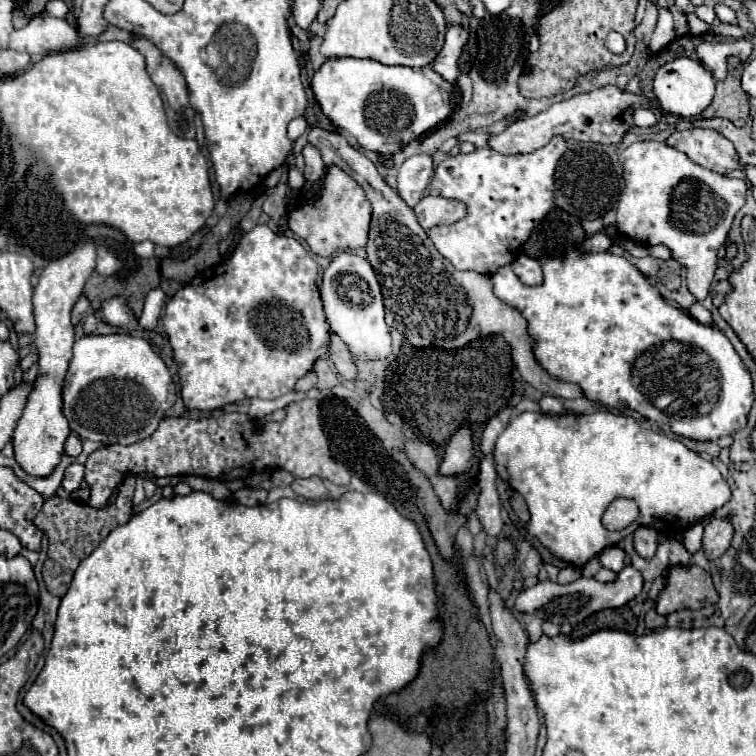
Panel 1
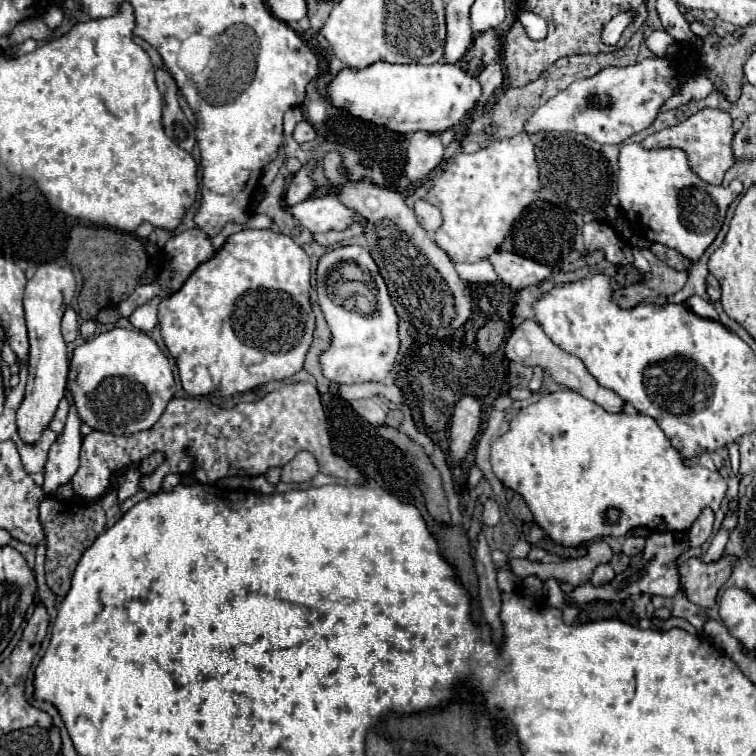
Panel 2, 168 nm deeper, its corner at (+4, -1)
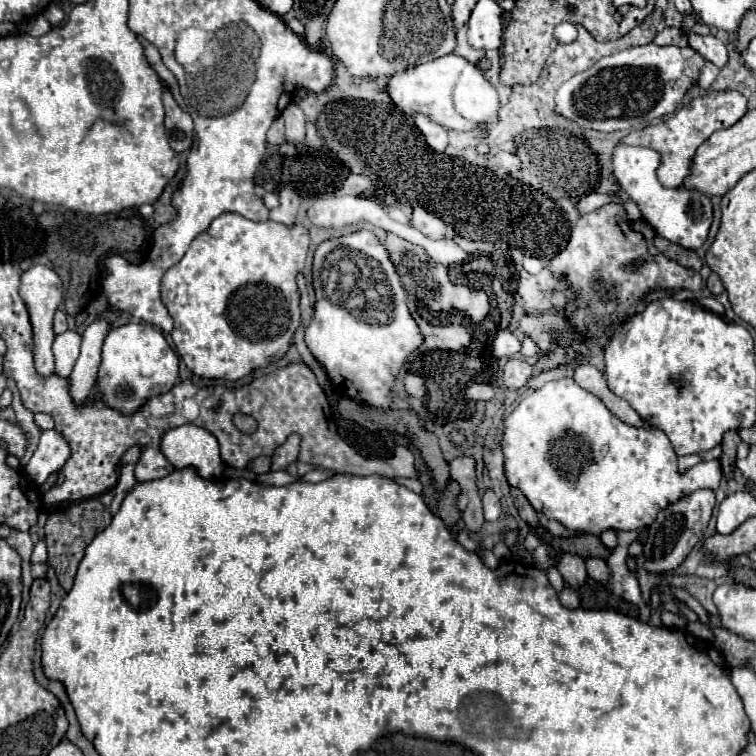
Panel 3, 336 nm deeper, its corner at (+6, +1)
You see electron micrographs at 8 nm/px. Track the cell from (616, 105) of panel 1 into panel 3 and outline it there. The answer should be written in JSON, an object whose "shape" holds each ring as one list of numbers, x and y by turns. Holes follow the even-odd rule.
{"shape":[[655,43,629,47,599,59,595,65,563,83,555,97,555,111,585,129,603,133,651,123,653,119,673,113,681,105,687,89,697,83,703,65,705,57,693,47,661,47]]}

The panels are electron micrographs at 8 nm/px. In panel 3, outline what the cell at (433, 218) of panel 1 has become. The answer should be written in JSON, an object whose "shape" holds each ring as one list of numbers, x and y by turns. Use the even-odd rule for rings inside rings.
{"shape":[[415,207,413,209,411,223,413,223,415,229,419,229,423,235,427,235,431,239,443,239,449,233,449,227,445,225,445,221,439,219,439,217,435,217,433,213,425,211,423,207]]}

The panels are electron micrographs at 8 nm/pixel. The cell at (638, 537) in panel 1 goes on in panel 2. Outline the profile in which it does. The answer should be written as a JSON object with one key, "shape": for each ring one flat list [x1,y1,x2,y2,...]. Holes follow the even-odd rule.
{"shape":[[627,537,625,543,623,543,623,553,631,557,631,555,641,553,643,547,645,547,645,539,643,537]]}

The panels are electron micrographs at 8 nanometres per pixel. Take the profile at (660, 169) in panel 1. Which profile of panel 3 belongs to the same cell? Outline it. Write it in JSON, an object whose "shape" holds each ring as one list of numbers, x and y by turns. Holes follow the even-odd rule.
{"shape":[[619,145,613,151,613,173,625,193,639,205,643,219,655,229,657,235,665,237,671,243,677,243,687,249,697,249,705,243,709,225,713,219,711,199,695,189,667,189,657,179,659,155,647,147,627,147]]}

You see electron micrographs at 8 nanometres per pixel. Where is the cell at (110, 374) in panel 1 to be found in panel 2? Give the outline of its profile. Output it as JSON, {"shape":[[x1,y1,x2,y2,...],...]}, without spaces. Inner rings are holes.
{"shape":[[111,329,77,345,67,378,67,389,81,423,111,435,133,435,151,429,175,395,175,389,171,389,175,379,167,357,149,335,131,329]]}

